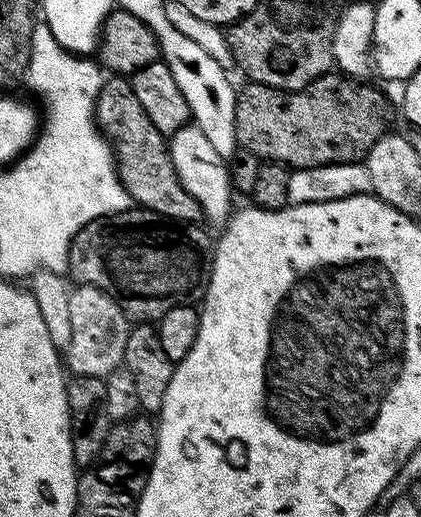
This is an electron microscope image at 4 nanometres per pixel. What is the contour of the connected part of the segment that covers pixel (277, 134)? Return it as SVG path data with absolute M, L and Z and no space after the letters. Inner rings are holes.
M330 72L317 78L311 84L307 84L302 90L276 90L273 86L259 84L258 82L246 81L245 87L240 87L237 103L235 104L235 136L237 137L238 147L250 150L266 162L280 162L281 165L292 168L294 171L301 169L319 168L320 165L347 165L349 163L360 163L369 149L375 145L380 138L390 133L393 122L393 106L389 103L389 98L381 90L376 90L370 83L365 80L358 80L348 77L340 72Z

